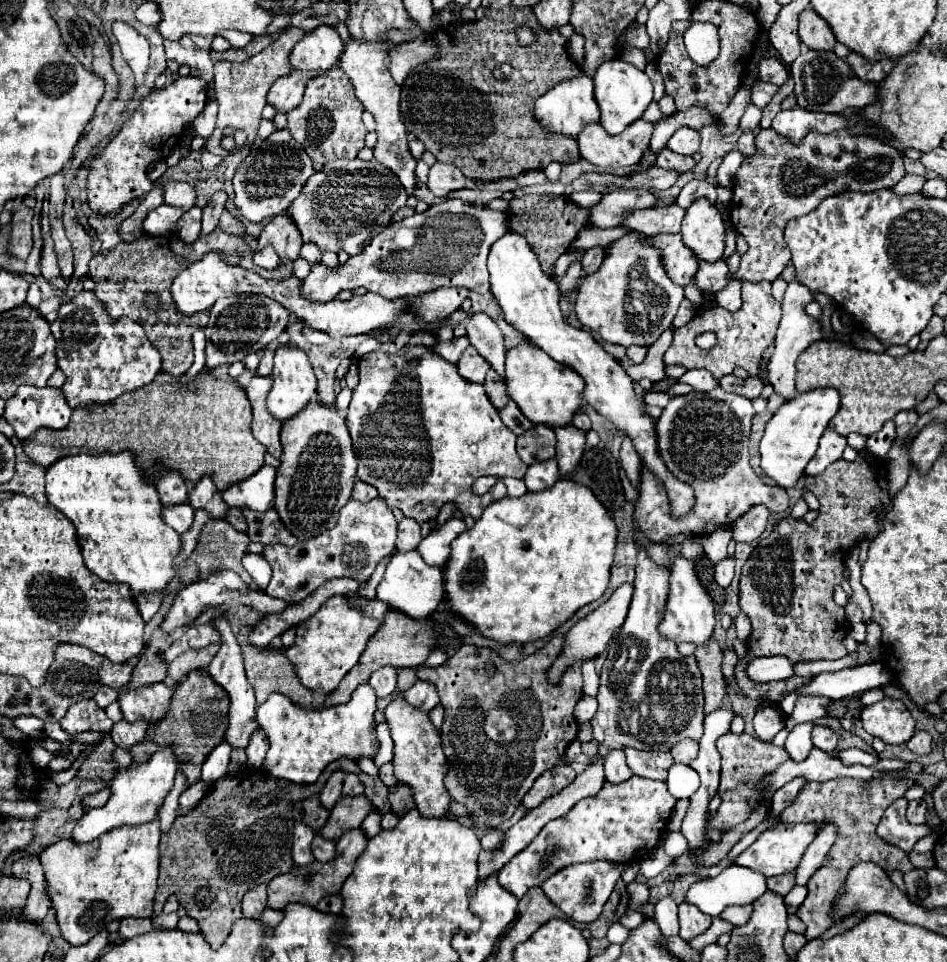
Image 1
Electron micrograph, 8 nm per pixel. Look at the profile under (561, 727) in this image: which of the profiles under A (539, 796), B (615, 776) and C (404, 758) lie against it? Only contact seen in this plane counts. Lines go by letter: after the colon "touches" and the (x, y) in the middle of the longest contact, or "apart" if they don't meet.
A: touches (537, 778)
B: apart
C: touches (448, 766)

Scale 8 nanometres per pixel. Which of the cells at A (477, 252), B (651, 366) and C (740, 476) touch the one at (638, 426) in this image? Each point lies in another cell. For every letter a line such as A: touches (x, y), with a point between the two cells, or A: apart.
A: touches (487, 258)
B: touches (627, 374)
C: touches (671, 475)

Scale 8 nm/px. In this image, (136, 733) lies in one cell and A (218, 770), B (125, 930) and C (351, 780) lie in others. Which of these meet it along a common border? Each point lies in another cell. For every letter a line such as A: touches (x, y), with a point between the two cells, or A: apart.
A: apart
B: apart
C: apart

